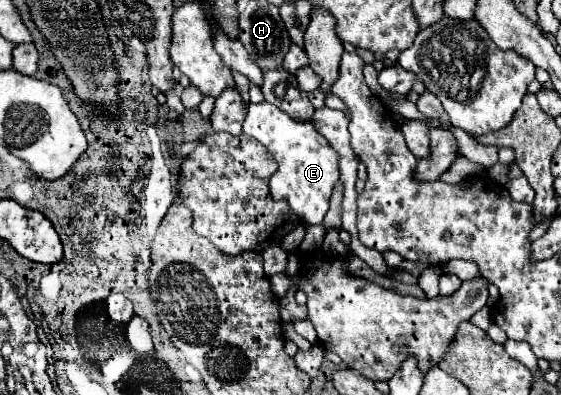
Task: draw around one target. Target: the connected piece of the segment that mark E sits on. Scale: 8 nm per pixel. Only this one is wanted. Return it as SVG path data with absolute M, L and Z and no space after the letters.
M269 103L249 105L243 123L243 133L265 145L279 165L277 171L271 175L273 199L287 199L291 211L297 213L309 225L321 223L329 209L331 189L339 179L339 155L331 149L323 135L319 135L309 121L297 123Z

